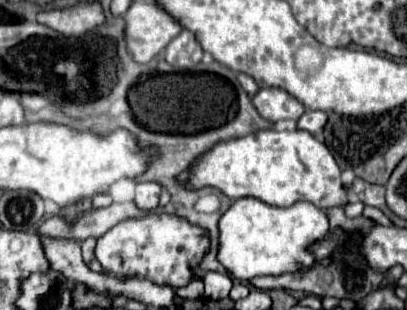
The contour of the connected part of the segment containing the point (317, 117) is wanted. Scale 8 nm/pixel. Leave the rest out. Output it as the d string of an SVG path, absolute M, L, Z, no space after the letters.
M305 111L301 115L301 119L297 121L297 129L317 135L319 131L323 131L323 123L327 123L327 113L323 113L323 111Z

